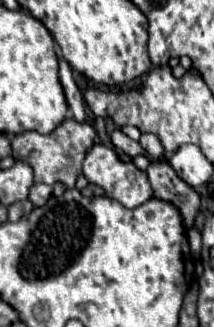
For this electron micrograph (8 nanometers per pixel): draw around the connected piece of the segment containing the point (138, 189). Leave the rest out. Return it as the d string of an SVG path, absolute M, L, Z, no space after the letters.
M94 145L86 159L84 159L84 167L82 167L84 177L88 179L88 183L94 183L98 187L104 189L106 197L116 199L118 203L122 203L128 209L134 209L142 203L146 203L152 197L152 187L148 183L148 177L144 171L140 171L132 161L122 161L120 155L116 153L116 149L106 147L106 145Z

